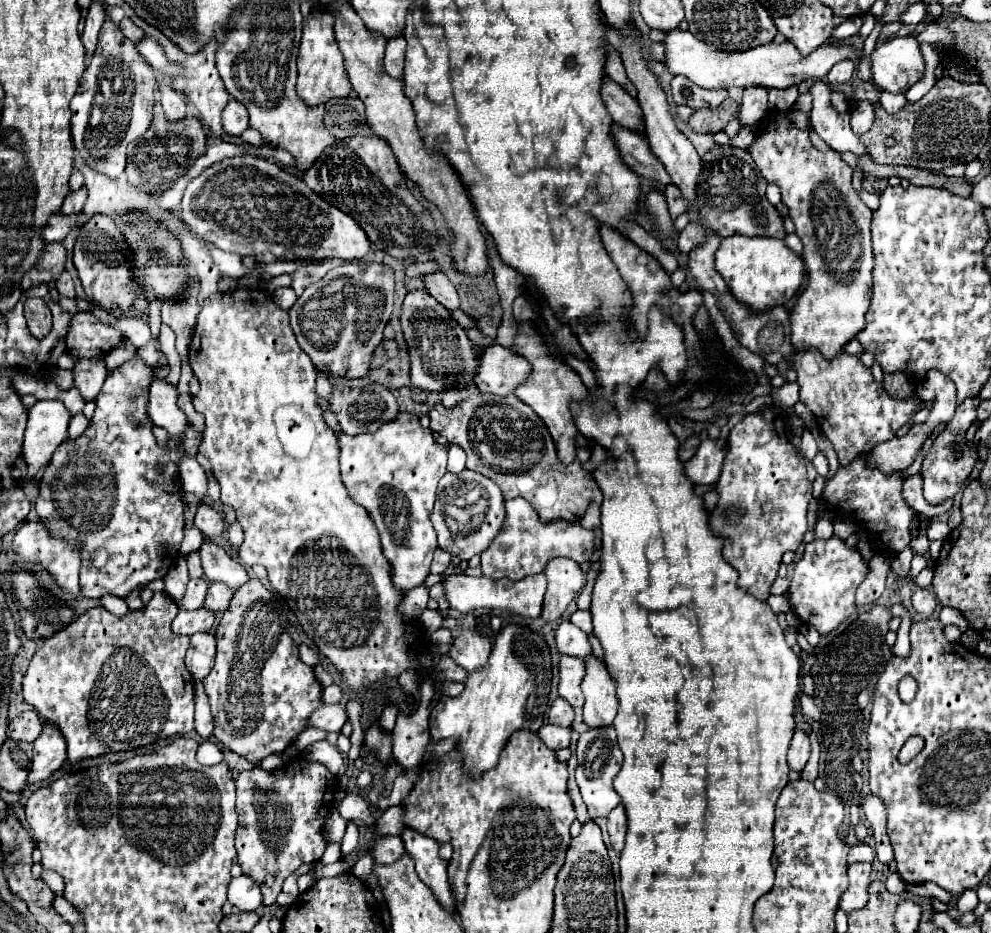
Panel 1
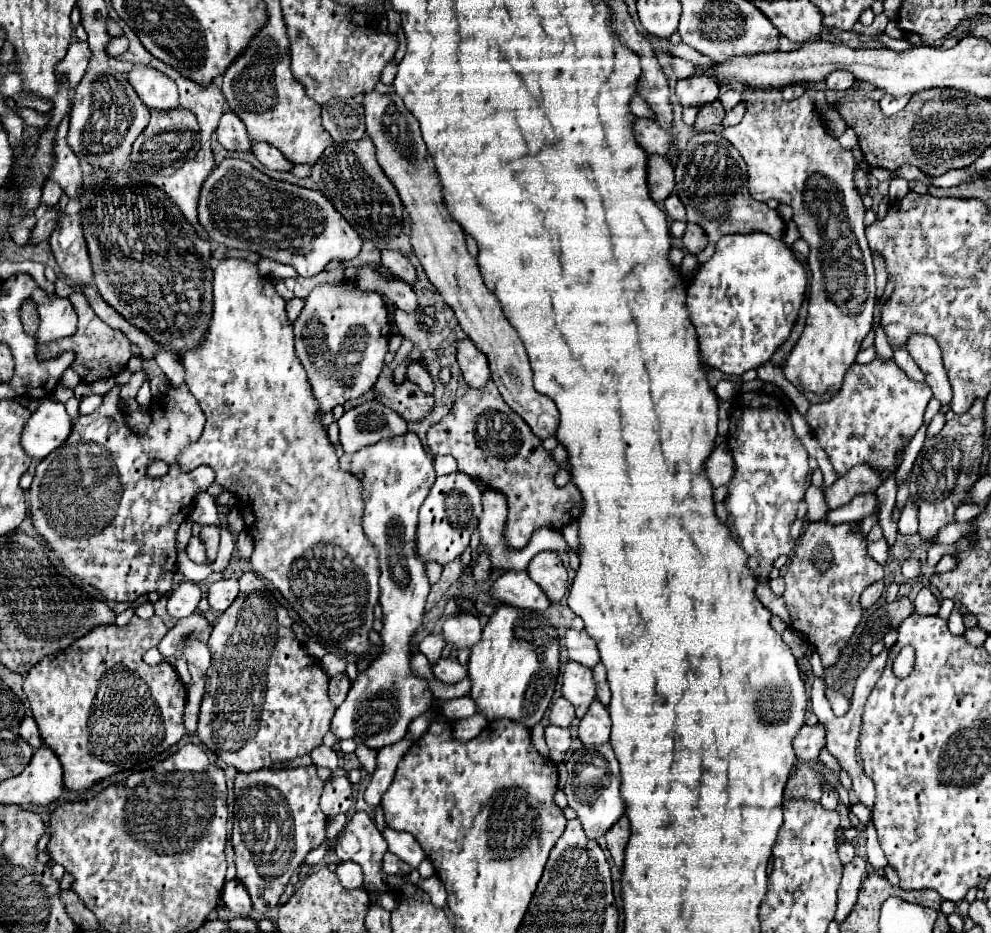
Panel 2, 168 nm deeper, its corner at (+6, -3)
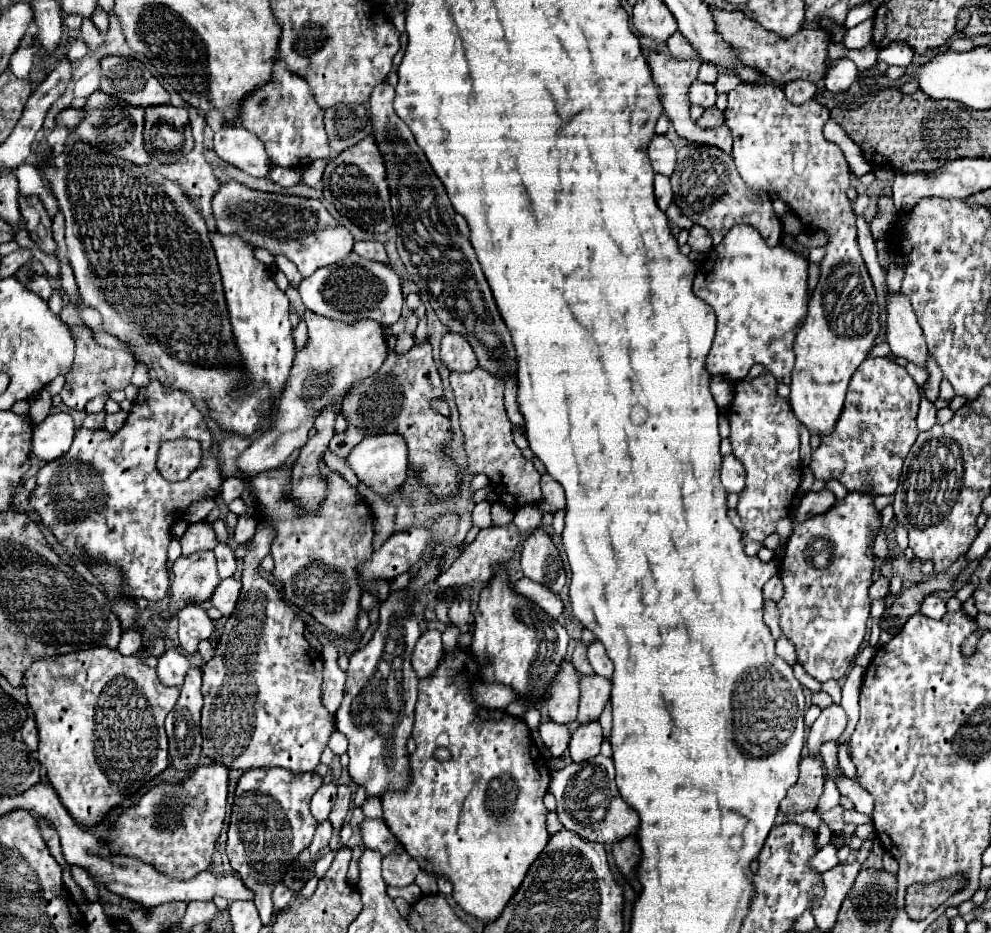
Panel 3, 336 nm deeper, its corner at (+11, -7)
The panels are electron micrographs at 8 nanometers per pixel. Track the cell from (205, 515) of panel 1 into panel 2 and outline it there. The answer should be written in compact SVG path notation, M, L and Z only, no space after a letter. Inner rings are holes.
M201 527L201 535L199 535L207 547L207 561L213 563L219 551L219 527Z

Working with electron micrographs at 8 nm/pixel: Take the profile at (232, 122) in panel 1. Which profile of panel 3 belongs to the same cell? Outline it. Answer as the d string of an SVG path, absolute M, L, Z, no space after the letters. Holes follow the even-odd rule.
M236 123L224 125L214 135L214 151L220 159L224 159L230 165L236 165L252 177L268 175L270 159L264 151L262 141Z

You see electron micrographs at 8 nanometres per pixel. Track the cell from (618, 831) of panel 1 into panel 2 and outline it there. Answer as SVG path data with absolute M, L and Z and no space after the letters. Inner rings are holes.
M623 815L623 819L619 819L619 823L615 823L615 827L611 827L611 831L607 831L607 849L615 861L615 865L619 869L623 869L623 861L625 861L625 847L629 843L629 819Z

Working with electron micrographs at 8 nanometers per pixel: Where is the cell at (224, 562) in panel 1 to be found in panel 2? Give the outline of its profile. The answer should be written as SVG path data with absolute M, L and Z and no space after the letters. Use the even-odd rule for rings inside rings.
M191 537L189 545L187 545L187 555L191 561L195 563L201 563L201 565L209 565L207 563L207 557L205 557L205 545L199 537Z

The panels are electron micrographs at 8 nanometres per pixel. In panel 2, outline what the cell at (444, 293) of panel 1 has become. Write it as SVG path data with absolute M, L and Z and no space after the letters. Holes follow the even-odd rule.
M393 249L381 251L381 265L385 265L399 279L405 279L405 283L409 283L409 285L415 281L415 267L409 263L409 259L405 255L401 255Z

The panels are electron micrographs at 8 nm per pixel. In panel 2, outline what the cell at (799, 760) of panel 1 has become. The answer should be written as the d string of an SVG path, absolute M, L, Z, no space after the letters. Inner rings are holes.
M817 723L813 727L809 725L803 725L803 729L799 731L799 735L795 737L795 753L797 753L797 759L803 759L803 763L811 763L819 757L821 749L825 747L825 735L827 735L827 729L823 723Z

